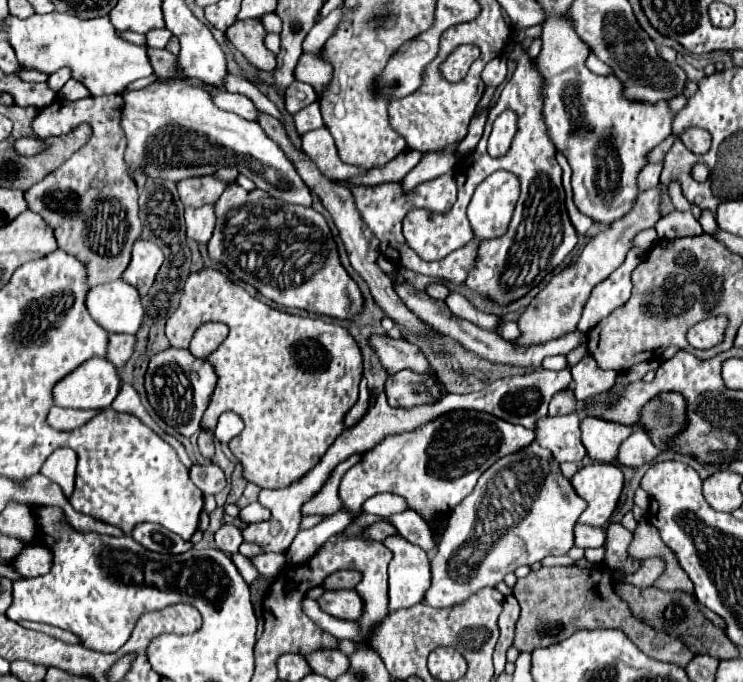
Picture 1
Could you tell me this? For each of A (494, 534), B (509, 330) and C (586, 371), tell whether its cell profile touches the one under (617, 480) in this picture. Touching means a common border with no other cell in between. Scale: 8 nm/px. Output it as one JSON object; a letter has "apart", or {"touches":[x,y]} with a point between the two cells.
{"A":{"touches":[581,496]},"B":"apart","C":"apart"}

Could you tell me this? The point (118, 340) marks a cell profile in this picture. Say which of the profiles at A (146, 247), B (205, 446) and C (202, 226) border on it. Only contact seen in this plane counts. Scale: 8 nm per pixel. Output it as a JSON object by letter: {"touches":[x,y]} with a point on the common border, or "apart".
{"A":"apart","B":"apart","C":"apart"}

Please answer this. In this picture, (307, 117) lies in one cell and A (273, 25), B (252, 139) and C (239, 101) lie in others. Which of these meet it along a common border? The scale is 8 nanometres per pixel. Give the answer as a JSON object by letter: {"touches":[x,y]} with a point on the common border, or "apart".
{"A":"apart","B":"apart","C":"apart"}

